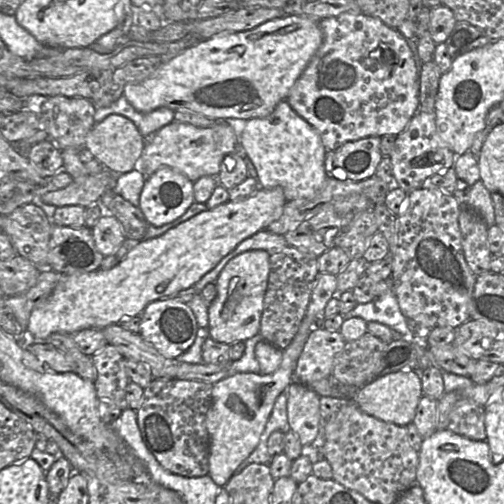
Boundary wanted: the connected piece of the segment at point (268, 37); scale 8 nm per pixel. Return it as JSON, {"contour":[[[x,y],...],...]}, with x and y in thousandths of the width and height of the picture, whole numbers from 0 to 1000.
{"contour":[[[565,30],[534,40],[484,63],[393,79],[323,127],[296,155],[252,167],[244,188],[276,222],[294,224],[319,212],[345,222],[377,216],[429,240],[484,238],[532,230],[554,202],[567,198],[585,163],[597,151],[641,83],[633,44],[603,32]]]}

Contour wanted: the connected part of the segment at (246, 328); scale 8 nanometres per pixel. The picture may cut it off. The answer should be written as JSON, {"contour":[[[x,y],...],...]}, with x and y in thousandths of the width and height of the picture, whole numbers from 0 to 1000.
{"contour":[[[496,496],[458,514],[429,558],[431,587],[413,607],[415,669],[460,685],[516,661],[516,635],[536,538],[536,504],[522,496]]]}

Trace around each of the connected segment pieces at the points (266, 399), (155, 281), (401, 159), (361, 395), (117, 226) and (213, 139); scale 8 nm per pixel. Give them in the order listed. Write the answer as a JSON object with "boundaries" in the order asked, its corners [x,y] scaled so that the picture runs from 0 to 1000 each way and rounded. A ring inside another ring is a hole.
{"boundaries":[[[[633,542],[621,569],[607,623],[575,685],[562,694],[554,730],[540,742],[486,738],[454,744],[423,762],[421,802],[409,823],[415,863],[415,938],[437,966],[444,966],[470,927],[514,879],[548,790],[581,760],[581,740],[619,655],[641,639],[651,597],[669,585],[669,548]]],[[[514,371],[494,391],[464,401],[452,399],[423,415],[411,415],[319,468],[280,476],[220,534],[125,546],[91,597],[62,619],[54,657],[71,677],[89,677],[107,659],[145,665],[159,655],[202,653],[216,645],[236,643],[250,631],[280,625],[296,601],[337,591],[339,585],[363,573],[383,569],[476,480],[514,458],[528,456],[542,438],[550,437],[567,401],[558,373],[520,375]]],[[[829,218],[806,254],[784,274],[782,292],[774,306],[778,347],[790,369],[812,385],[837,373],[845,355],[899,331],[905,310],[909,306],[897,302],[867,264],[863,224]]],[[[796,734],[722,762],[712,768],[702,790],[692,794],[700,794],[720,817],[746,831],[804,847],[819,837],[837,784],[833,740]]],[[[222,427],[202,429],[179,456],[192,496],[206,510],[226,504],[250,476],[240,442]]],[[[345,238],[290,280],[274,333],[290,351],[321,331],[335,331],[381,361],[403,349],[431,351],[444,312],[468,302],[470,286],[472,270],[452,242],[433,242],[421,252],[393,254]]]]}

